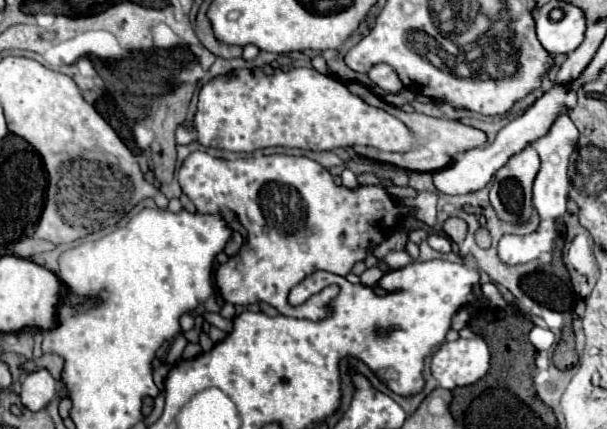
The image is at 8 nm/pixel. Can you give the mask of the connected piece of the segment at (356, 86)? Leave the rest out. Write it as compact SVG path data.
M350 81L348 83L348 89L350 93L356 94L363 98L363 100L374 107L382 107L386 109L388 113L394 115L399 120L404 121L420 139L424 139L424 147L416 147L408 153L386 153L386 151L380 151L380 149L374 149L374 147L354 147L354 151L362 157L370 157L372 161L380 161L380 163L390 163L390 165L396 165L396 167L402 167L406 171L418 171L418 173L432 173L432 171L440 171L444 169L456 153L464 153L468 149L474 149L474 147L482 147L486 143L486 133L480 131L480 129L474 129L474 127L468 127L468 125L462 125L458 121L450 121L450 119L438 119L438 117L428 117L424 113L408 113L408 111L402 111L390 103L386 103L384 99L380 99L378 95L374 95L368 87L364 87L362 83L356 83L356 81Z

